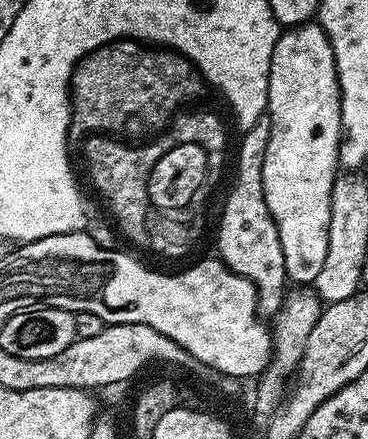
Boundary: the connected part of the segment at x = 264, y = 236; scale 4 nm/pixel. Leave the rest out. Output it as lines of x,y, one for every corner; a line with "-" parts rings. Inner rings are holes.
267,117
258,119
249,130
243,131
242,137
240,159
236,162
236,179
224,202
220,227
216,230
216,246
220,249
218,257
228,269
254,284
259,313
275,316
284,307
289,280
282,256
282,244
278,240
278,228
266,208
266,196
262,188
262,164
266,156
266,144
270,140

